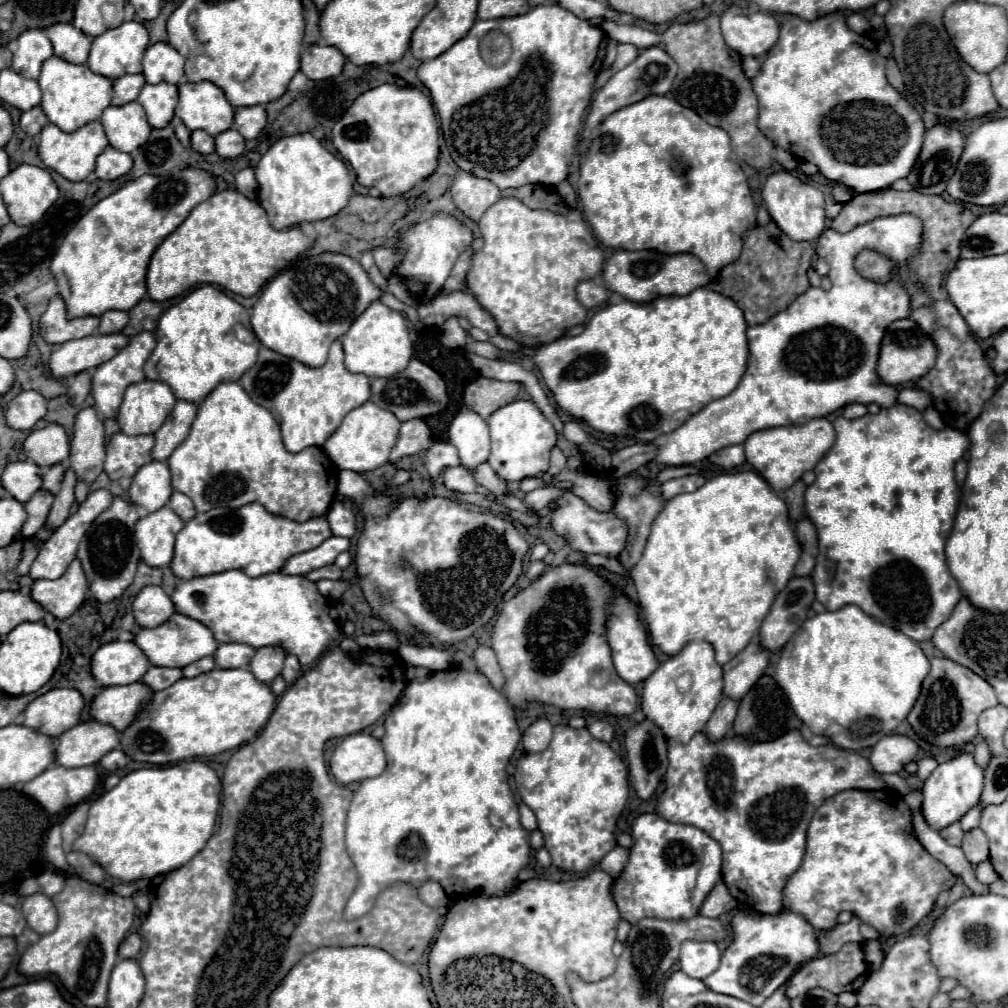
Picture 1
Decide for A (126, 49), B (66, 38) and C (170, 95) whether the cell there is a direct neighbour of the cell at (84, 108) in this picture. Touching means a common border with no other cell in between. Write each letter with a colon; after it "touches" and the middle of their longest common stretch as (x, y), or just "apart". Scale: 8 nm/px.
A: touches (97, 72)
B: touches (67, 60)
C: apart

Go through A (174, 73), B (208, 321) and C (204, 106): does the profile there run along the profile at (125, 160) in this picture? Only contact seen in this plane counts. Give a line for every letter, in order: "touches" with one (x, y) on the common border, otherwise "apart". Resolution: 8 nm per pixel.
A: apart
B: apart
C: apart

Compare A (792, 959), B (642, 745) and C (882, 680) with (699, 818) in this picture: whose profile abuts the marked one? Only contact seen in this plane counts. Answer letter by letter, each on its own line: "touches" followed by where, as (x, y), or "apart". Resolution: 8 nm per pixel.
A: touches (773, 914)
B: touches (667, 762)
C: touches (844, 748)

